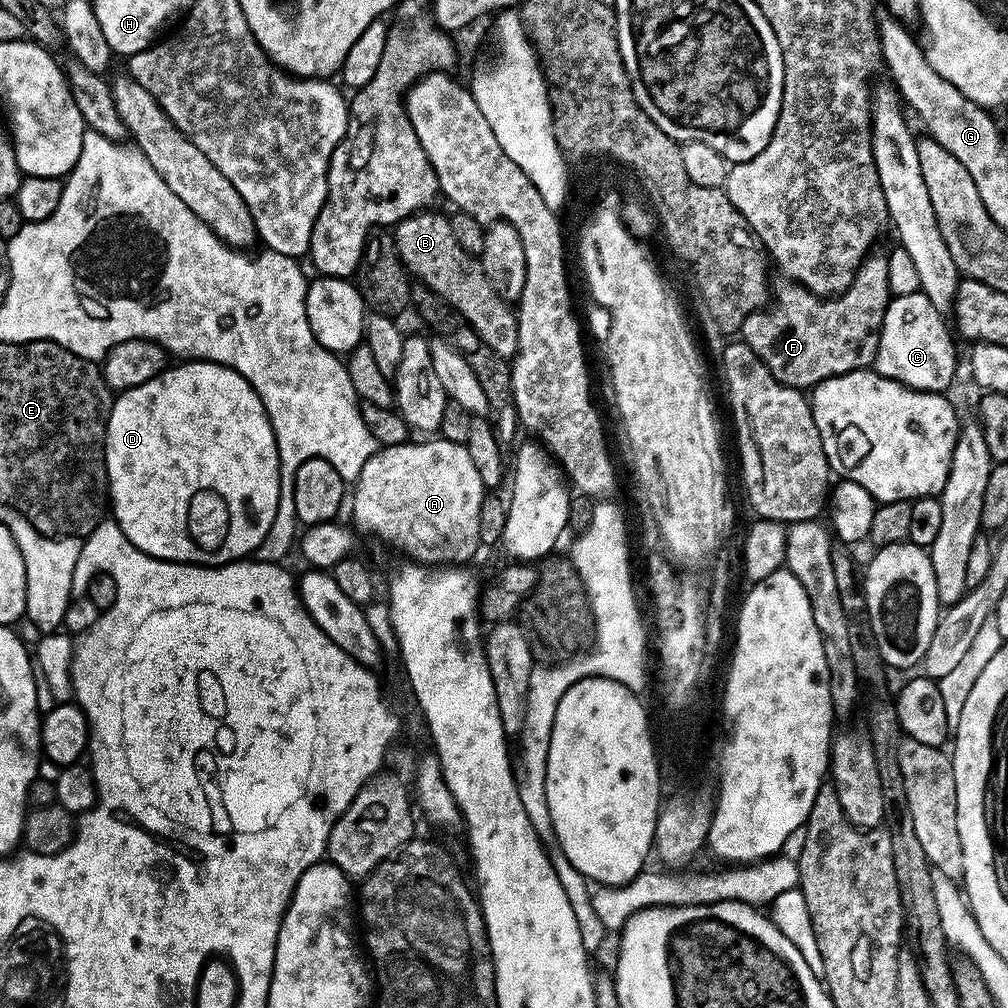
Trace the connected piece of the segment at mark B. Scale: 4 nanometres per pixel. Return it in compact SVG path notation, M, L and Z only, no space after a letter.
M436 211L415 212L395 225L396 249L408 269L409 277L434 290L434 294L458 310L462 319L468 321L468 325L480 335L486 346L490 346L490 350L494 350L494 354L505 358L515 356L518 350L518 322L513 305L503 300L494 286L490 286L490 278L486 278L479 259L458 246L451 219Z

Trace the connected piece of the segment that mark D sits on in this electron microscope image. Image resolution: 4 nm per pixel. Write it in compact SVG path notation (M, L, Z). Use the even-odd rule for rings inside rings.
M210 360L180 362L177 368L169 366L162 374L150 378L150 382L142 382L142 386L134 386L119 393L112 401L104 453L108 471L111 519L116 521L122 534L126 534L126 538L130 538L134 546L138 546L138 550L159 560L173 560L179 564L219 566L251 557L259 548L262 538L266 538L266 530L270 530L274 514L278 514L280 455L272 423L266 414L262 398L258 398L249 380L241 372L235 372L225 364L213 364Z

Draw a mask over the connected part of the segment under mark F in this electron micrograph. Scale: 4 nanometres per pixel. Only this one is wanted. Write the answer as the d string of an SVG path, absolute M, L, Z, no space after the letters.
M869 254L856 271L854 282L840 296L816 296L794 280L780 278L770 288L770 300L760 311L742 322L738 336L762 358L770 374L791 388L811 390L831 376L846 370L844 352L832 344L832 336L852 336L852 364L856 370L876 363L876 351L888 301L892 291L888 285L888 257Z

